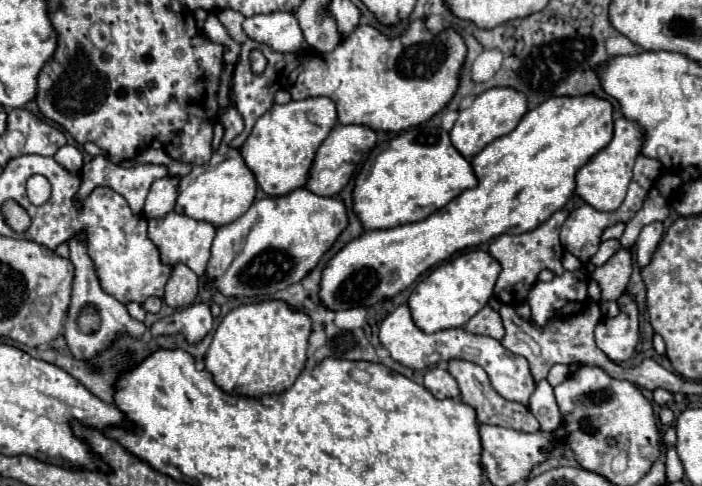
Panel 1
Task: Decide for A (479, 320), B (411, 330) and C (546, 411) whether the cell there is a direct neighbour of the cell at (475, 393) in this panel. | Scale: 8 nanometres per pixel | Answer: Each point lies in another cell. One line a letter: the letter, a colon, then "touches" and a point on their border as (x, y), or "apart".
A: apart
B: touches (488, 378)
C: touches (533, 417)

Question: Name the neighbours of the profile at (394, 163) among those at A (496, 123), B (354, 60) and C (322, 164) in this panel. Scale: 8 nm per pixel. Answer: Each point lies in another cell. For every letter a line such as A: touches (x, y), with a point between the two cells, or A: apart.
A: touches (457, 149)
B: touches (415, 126)
C: touches (363, 160)

